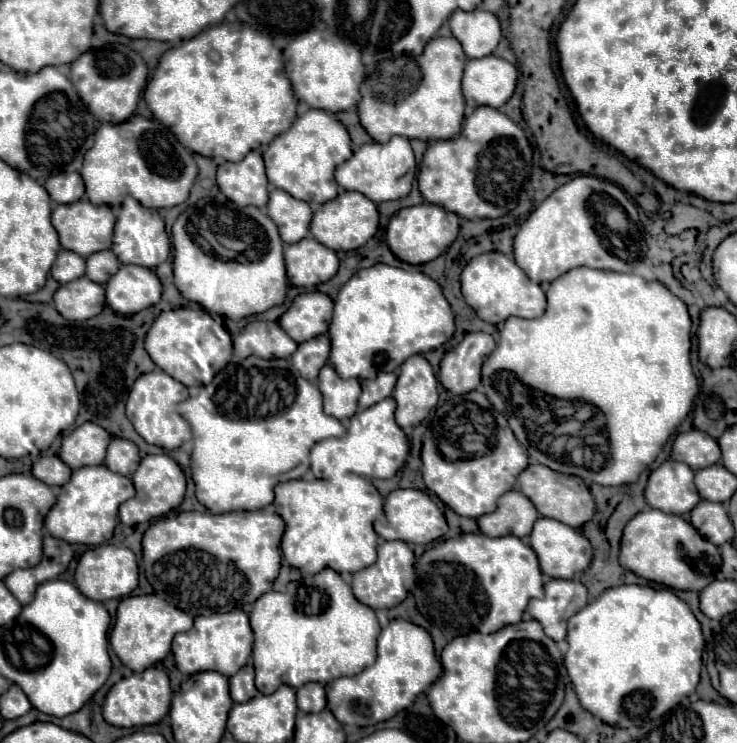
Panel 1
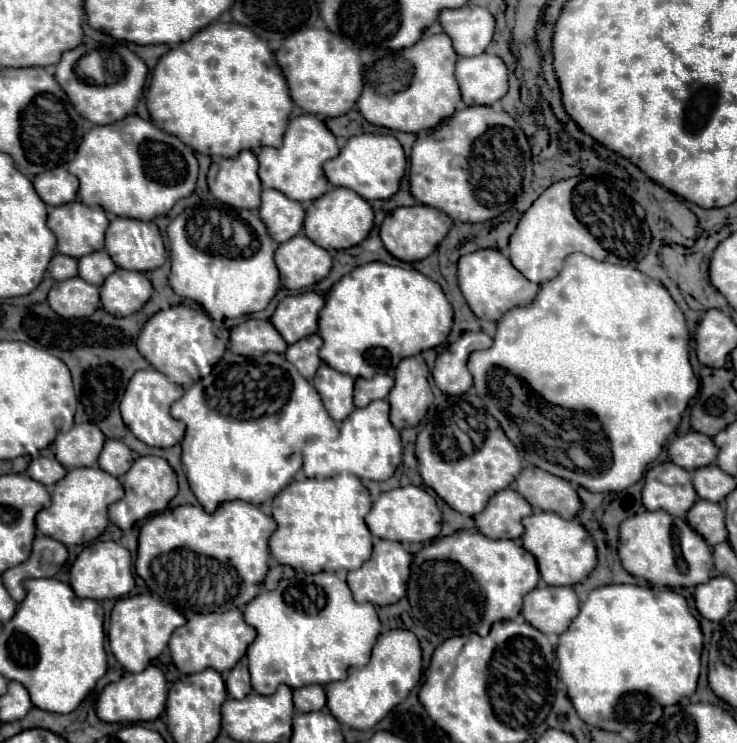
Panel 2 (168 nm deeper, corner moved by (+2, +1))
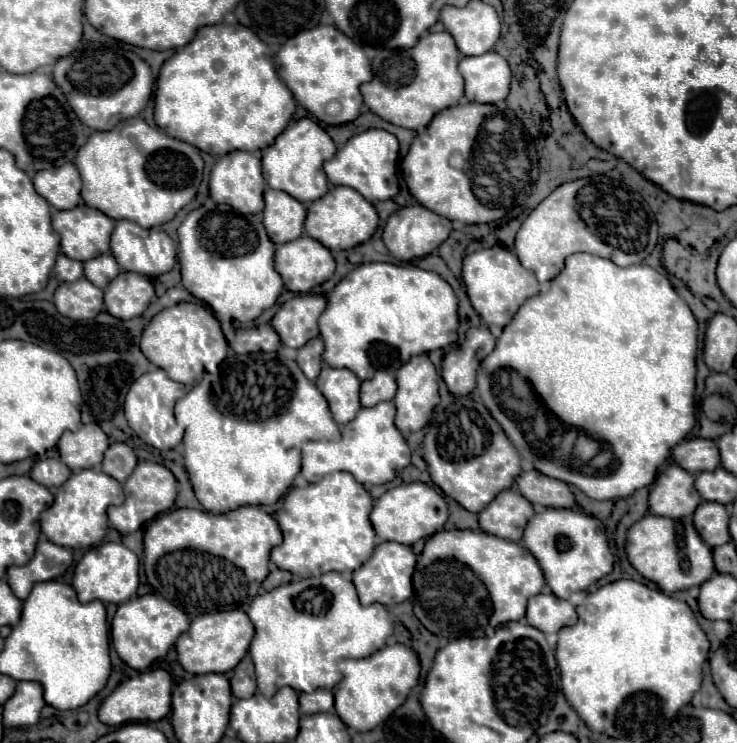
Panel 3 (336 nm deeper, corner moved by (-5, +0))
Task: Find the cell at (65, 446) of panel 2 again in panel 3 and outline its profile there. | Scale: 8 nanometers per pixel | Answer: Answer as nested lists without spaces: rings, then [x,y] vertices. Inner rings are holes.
[[[84,424],[80,430],[66,430],[58,442],[60,460],[72,468],[72,472],[84,468],[100,468],[102,456],[108,448],[108,436],[98,424]]]

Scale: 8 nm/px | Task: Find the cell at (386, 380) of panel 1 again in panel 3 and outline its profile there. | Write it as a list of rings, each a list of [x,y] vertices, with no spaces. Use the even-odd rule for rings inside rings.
[[[376,372],[372,380],[364,380],[360,386],[360,404],[376,406],[378,402],[392,400],[396,396],[396,380],[388,372]]]

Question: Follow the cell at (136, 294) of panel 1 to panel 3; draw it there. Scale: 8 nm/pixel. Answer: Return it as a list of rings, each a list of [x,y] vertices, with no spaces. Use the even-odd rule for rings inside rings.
[[[120,272],[104,290],[104,304],[108,314],[120,320],[130,320],[148,308],[152,296],[154,286],[146,276],[136,272]]]

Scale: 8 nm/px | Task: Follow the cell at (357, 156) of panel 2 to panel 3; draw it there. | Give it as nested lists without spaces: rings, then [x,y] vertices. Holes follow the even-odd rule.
[[[370,128],[362,134],[352,136],[332,160],[324,162],[324,172],[332,184],[342,184],[358,190],[368,202],[388,200],[398,194],[398,176],[396,176],[396,162],[398,162],[398,140],[386,130]]]

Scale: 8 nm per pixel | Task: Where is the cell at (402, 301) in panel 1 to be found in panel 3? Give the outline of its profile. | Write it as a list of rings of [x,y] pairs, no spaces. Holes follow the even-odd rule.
[[[370,262],[356,266],[334,286],[328,296],[328,306],[318,320],[320,338],[324,340],[324,362],[332,368],[348,368],[360,380],[368,380],[378,370],[396,374],[410,356],[428,352],[428,344],[424,344],[424,340],[436,340],[432,350],[456,342],[458,316],[452,316],[452,312],[456,312],[458,300],[452,296],[452,292],[454,290],[450,284],[436,272],[428,272],[416,266],[396,266],[390,262]],[[432,312],[440,312],[440,316],[432,320]]]

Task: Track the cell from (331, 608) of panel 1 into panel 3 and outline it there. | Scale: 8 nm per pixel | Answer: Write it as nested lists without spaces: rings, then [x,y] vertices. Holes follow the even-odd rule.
[[[326,572],[318,578],[300,578],[300,580],[294,580],[290,584],[284,584],[284,586],[278,586],[270,592],[264,592],[264,594],[258,594],[256,600],[252,600],[250,608],[248,608],[248,616],[254,624],[254,638],[252,638],[252,644],[250,644],[250,656],[252,656],[252,662],[254,662],[254,668],[256,668],[256,682],[258,682],[258,692],[262,696],[274,696],[276,690],[280,690],[282,686],[290,686],[294,688],[296,692],[314,692],[318,688],[334,688],[342,676],[340,676],[340,670],[338,670],[338,662],[344,660],[344,658],[366,658],[370,656],[372,652],[378,652],[380,648],[386,646],[386,640],[392,636],[392,620],[390,620],[390,614],[386,610],[386,606],[382,604],[370,604],[370,606],[362,606],[358,602],[358,594],[356,594],[356,588],[350,580],[346,580],[342,574],[338,572]]]

